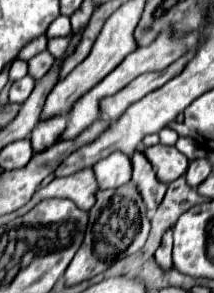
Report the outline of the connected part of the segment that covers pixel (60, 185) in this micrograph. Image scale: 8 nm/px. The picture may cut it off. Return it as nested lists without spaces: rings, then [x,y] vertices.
[[[91,168],[77,170],[69,176],[55,178],[51,184],[45,188],[39,188],[33,196],[31,202],[27,202],[17,214],[25,214],[31,206],[35,206],[43,198],[69,198],[73,200],[79,208],[89,210],[95,204],[95,190],[97,190],[97,180]]]

